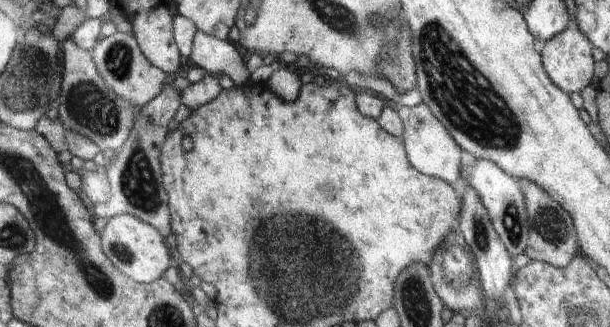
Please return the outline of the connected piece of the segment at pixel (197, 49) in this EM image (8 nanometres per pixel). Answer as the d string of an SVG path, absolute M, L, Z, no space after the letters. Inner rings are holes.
M197 30L194 35L189 61L191 65L205 69L208 74L230 77L237 87L241 87L250 79L247 63L232 41L223 41L204 31Z

